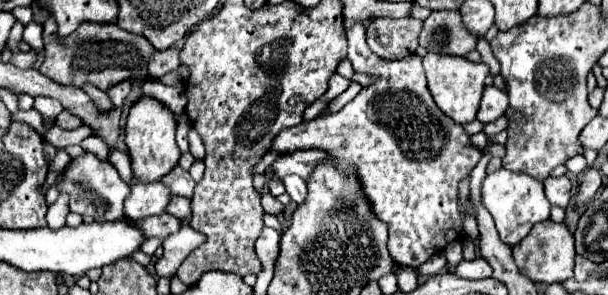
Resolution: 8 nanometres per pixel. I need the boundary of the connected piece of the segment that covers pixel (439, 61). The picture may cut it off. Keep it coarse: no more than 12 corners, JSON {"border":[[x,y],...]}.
{"border":[[424,56],[430,94],[458,124],[480,108],[490,68]]}

